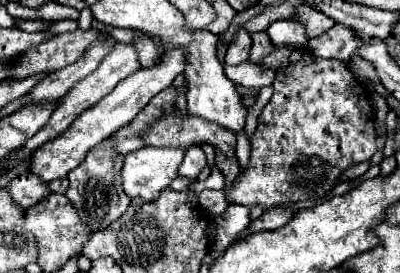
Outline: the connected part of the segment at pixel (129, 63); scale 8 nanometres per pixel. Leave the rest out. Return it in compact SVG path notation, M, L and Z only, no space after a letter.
M117 42L117 46L103 58L103 62L99 64L99 68L97 68L95 72L91 72L87 78L79 80L79 82L75 84L75 88L71 88L71 90L63 96L59 108L53 112L53 116L49 118L49 122L45 124L45 128L39 130L21 150L17 150L17 158L27 158L29 152L35 152L39 146L43 146L43 142L49 142L51 138L57 138L63 130L67 130L67 128L73 124L73 120L75 120L83 110L87 110L87 108L91 108L93 104L97 104L97 102L99 102L103 96L107 96L123 78L127 78L129 74L137 72L137 70L141 68L139 64L141 64L141 62L139 62L139 56L137 56L135 46L133 46L133 44Z

